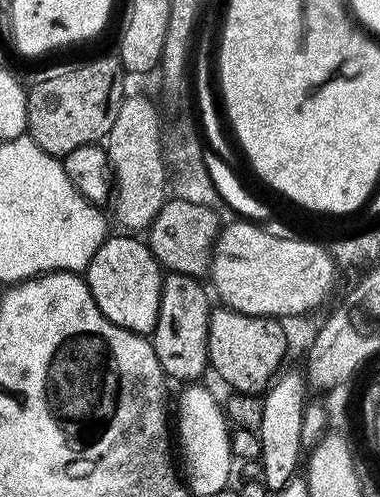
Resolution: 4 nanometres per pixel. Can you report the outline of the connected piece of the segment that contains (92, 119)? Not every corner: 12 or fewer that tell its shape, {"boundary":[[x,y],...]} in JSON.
{"boundary":[[118,56],[30,86],[27,133],[60,159],[102,142],[121,104]]}

